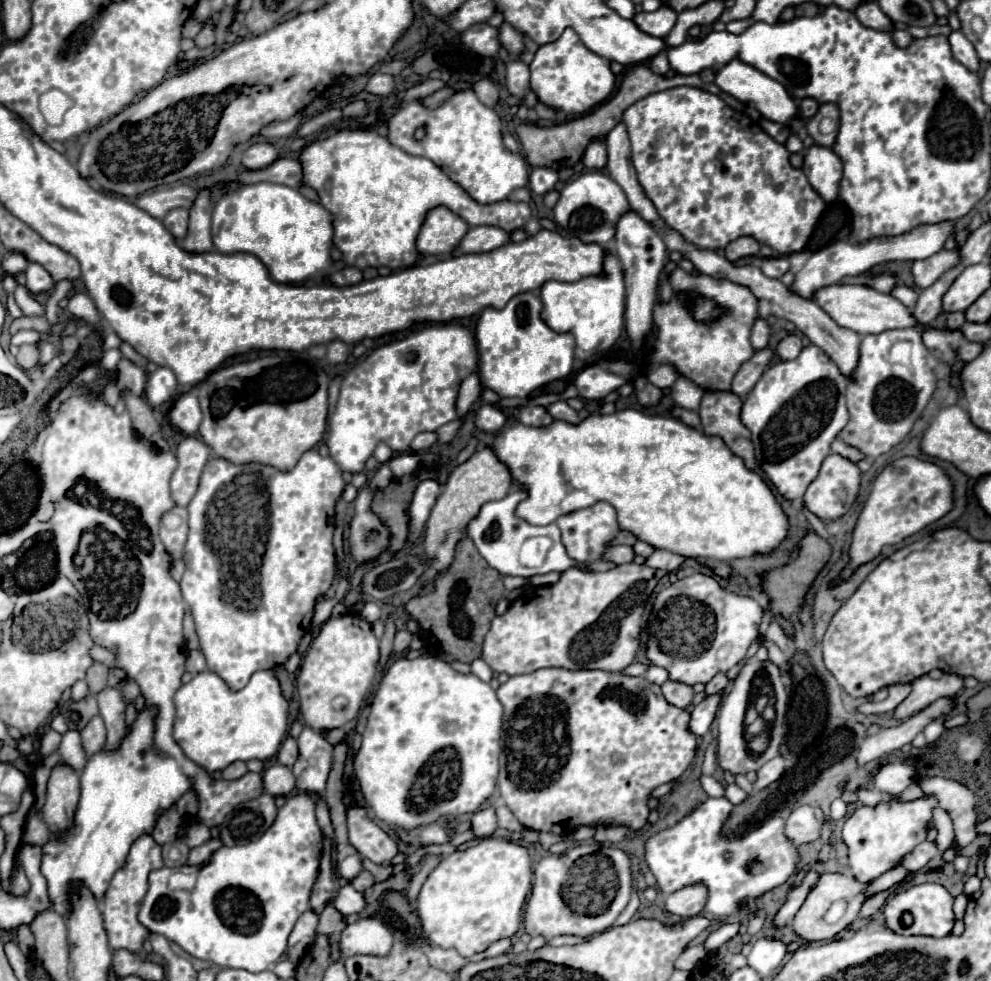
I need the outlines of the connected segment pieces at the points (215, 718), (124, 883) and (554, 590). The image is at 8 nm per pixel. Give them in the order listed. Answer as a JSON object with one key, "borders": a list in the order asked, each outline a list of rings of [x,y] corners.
{"borders":[[[[273,670],[255,672],[239,692],[231,692],[213,672],[199,672],[177,690],[173,738],[187,758],[211,774],[225,770],[237,760],[267,760],[287,734],[287,708],[289,702],[283,698]]],[[[141,836],[133,846],[131,846],[131,852],[127,856],[127,864],[125,868],[121,868],[111,884],[109,884],[109,890],[107,890],[107,896],[103,900],[103,906],[101,906],[101,914],[103,914],[103,926],[107,930],[107,936],[109,936],[109,948],[113,952],[117,950],[127,950],[131,954],[139,954],[143,950],[143,944],[149,936],[149,930],[139,922],[137,914],[141,910],[141,904],[143,904],[143,898],[147,894],[147,888],[149,888],[149,882],[147,882],[147,876],[151,870],[155,868],[163,868],[163,858],[161,858],[161,848],[155,844],[155,840],[151,836]]],[[[633,562],[607,572],[569,568],[557,584],[529,588],[511,602],[505,614],[495,616],[485,636],[483,660],[493,672],[507,676],[539,668],[623,672],[635,662],[645,602],[663,574]]]]}

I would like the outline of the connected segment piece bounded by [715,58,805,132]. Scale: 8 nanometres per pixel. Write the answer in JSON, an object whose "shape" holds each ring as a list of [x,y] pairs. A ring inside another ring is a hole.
{"shape":[[[733,58],[731,62],[727,62],[725,66],[721,66],[721,68],[717,70],[717,74],[715,74],[715,84],[717,84],[723,92],[727,92],[727,94],[735,96],[737,100],[747,102],[749,106],[753,106],[755,110],[759,110],[767,120],[781,122],[781,124],[789,124],[789,126],[793,128],[793,132],[799,132],[799,130],[805,126],[803,120],[795,120],[795,116],[797,116],[797,106],[795,106],[795,100],[787,94],[787,90],[785,90],[777,80],[761,74],[759,70],[755,70],[753,66],[741,62],[739,58]]]}

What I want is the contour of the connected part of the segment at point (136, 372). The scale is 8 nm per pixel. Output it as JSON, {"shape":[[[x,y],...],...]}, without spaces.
{"shape":[[[121,358],[121,362],[117,364],[115,384],[117,384],[121,390],[129,390],[129,392],[133,392],[135,396],[141,398],[145,382],[147,382],[147,374],[145,374],[145,370],[143,370],[141,366],[133,364],[131,360]]]}

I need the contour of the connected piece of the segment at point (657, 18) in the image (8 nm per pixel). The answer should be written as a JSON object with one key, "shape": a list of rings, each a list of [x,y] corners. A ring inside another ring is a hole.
{"shape":[[[661,6],[655,12],[639,12],[633,16],[633,22],[637,24],[639,30],[657,38],[665,38],[671,32],[675,20],[677,20],[677,14],[671,12],[671,8],[667,6]]]}

